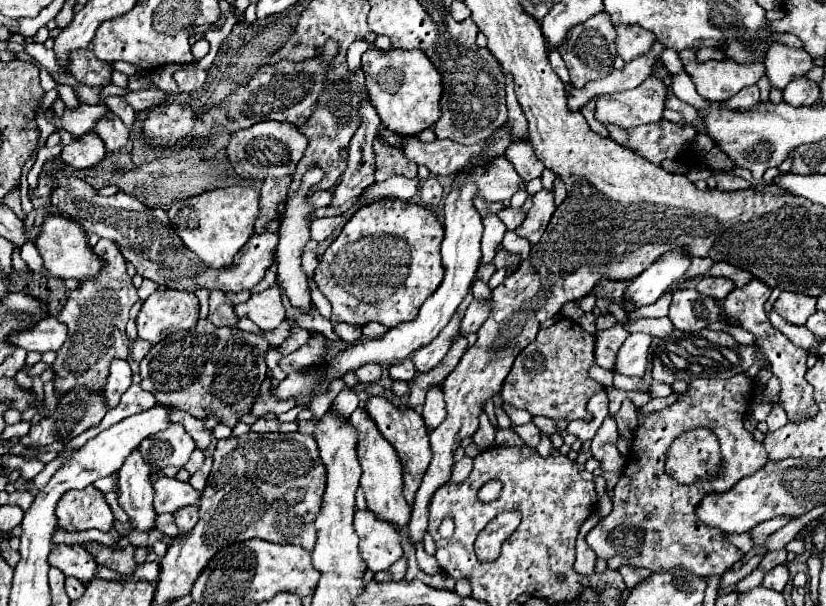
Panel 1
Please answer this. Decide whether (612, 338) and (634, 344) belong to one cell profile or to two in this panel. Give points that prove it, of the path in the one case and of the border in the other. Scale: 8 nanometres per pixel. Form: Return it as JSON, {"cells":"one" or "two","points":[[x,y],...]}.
{"cells":"two","points":[[614,371],[616,367],[616,360],[619,354],[619,349],[621,348],[621,345],[623,345],[624,340],[627,339],[629,334]]}

